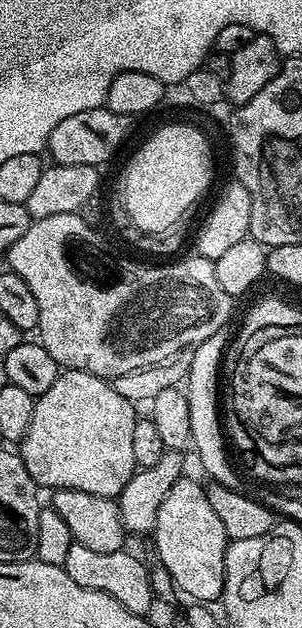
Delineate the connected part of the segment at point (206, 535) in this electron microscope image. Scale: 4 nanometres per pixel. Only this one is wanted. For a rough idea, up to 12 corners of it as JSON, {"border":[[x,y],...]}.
{"border":[[207,487],[158,506],[158,562],[189,601],[219,601],[230,541]]}

